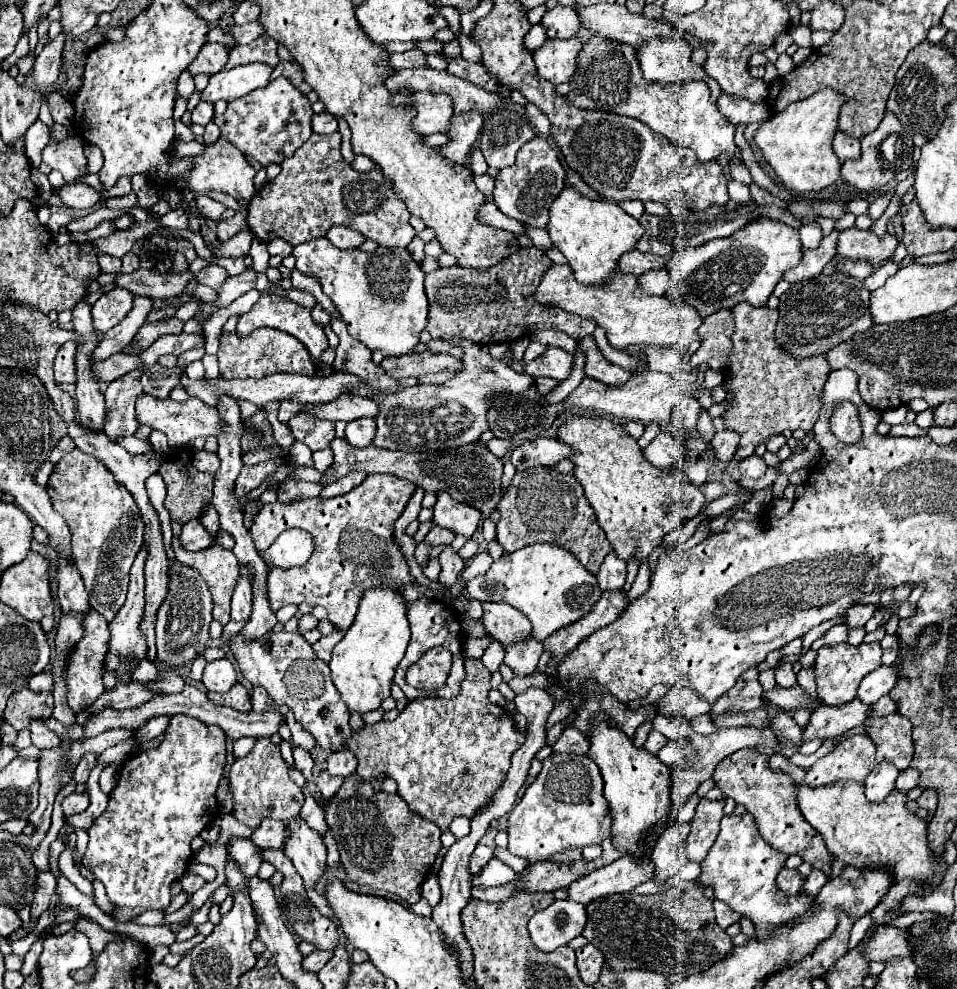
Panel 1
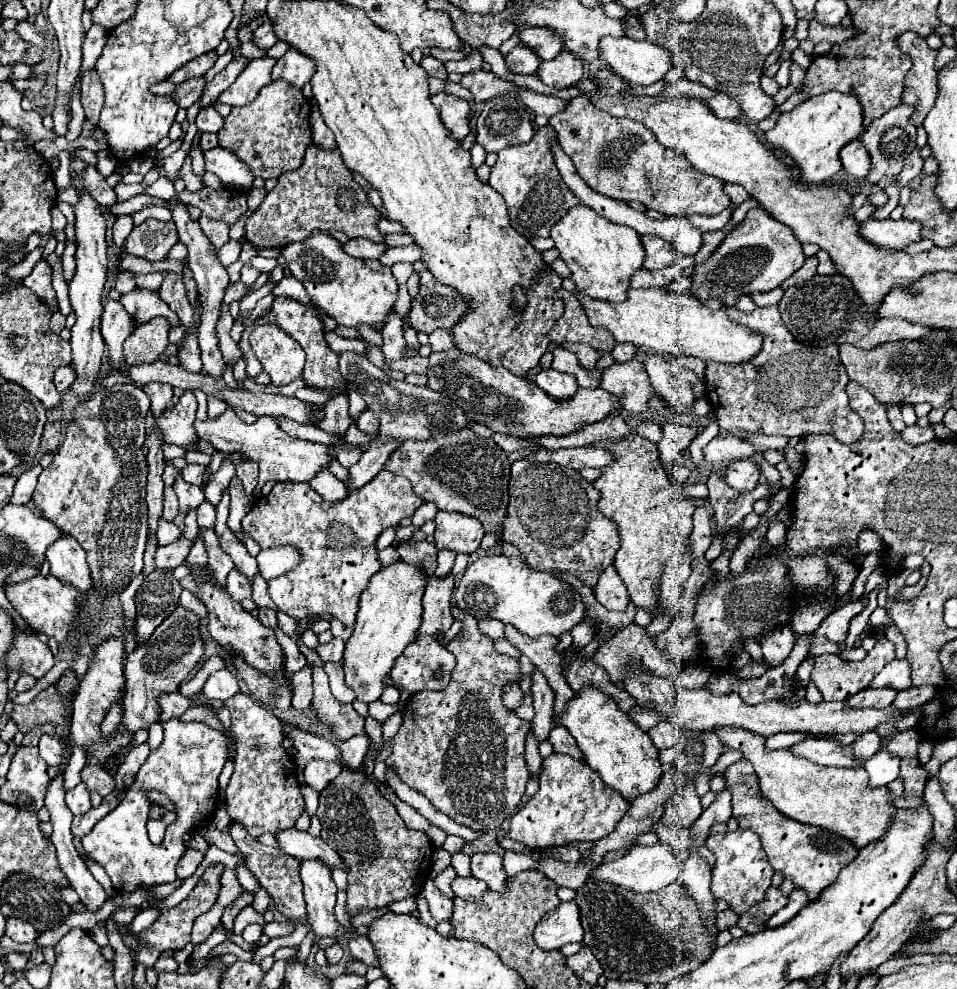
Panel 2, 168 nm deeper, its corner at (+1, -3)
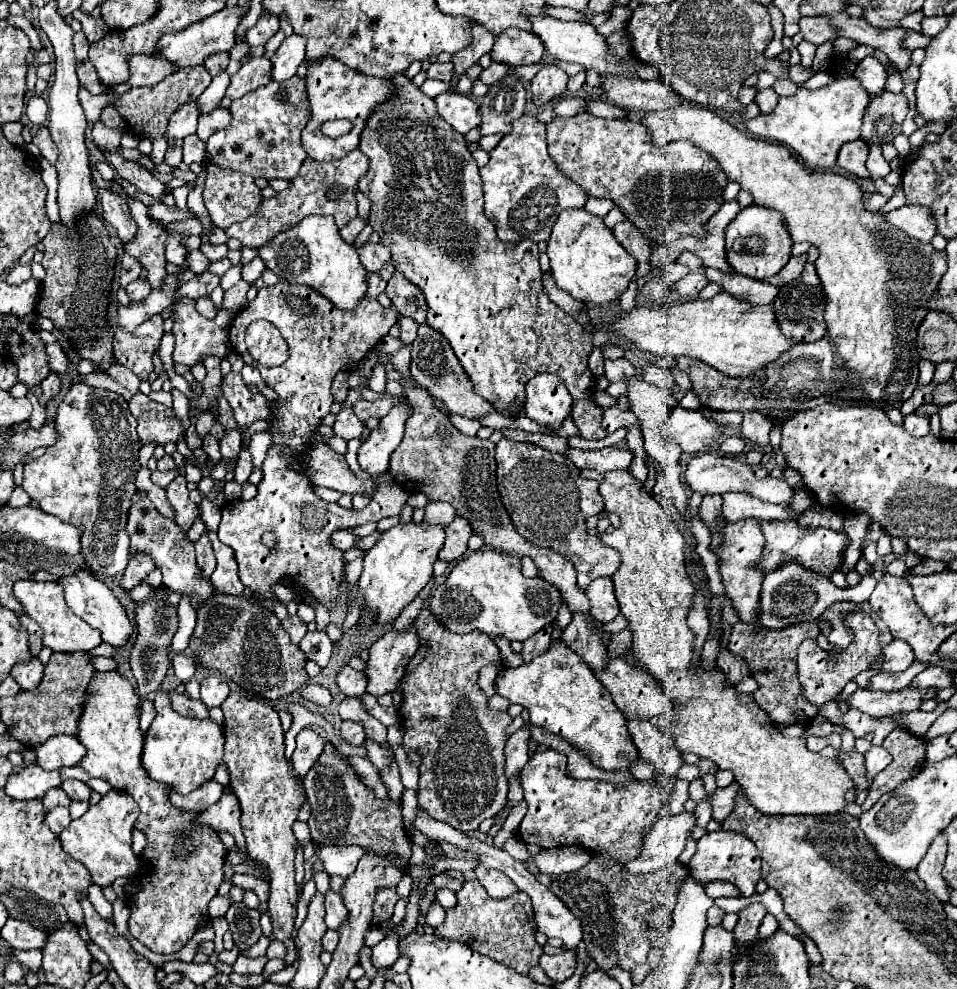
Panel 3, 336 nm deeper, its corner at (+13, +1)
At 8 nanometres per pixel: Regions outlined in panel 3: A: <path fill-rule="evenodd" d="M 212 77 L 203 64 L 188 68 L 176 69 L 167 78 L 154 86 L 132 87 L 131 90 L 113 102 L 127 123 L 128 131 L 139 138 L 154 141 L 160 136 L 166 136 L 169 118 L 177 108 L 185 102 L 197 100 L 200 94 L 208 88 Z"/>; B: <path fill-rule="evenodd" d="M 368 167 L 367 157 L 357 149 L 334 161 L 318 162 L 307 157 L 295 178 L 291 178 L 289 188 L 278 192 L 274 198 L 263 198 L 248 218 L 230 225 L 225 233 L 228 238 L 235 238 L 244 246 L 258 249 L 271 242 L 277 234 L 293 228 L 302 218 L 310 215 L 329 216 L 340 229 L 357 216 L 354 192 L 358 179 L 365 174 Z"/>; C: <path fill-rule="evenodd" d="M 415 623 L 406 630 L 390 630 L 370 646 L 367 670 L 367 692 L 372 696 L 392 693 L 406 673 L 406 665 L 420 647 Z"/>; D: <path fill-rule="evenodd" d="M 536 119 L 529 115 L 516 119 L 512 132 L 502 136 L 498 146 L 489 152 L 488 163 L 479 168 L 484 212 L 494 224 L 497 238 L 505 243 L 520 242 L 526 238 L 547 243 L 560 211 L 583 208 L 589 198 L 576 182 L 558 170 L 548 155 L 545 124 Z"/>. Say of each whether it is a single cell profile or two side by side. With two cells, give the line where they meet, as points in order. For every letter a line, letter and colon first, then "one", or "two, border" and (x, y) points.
A: one
B: one
C: one
D: one

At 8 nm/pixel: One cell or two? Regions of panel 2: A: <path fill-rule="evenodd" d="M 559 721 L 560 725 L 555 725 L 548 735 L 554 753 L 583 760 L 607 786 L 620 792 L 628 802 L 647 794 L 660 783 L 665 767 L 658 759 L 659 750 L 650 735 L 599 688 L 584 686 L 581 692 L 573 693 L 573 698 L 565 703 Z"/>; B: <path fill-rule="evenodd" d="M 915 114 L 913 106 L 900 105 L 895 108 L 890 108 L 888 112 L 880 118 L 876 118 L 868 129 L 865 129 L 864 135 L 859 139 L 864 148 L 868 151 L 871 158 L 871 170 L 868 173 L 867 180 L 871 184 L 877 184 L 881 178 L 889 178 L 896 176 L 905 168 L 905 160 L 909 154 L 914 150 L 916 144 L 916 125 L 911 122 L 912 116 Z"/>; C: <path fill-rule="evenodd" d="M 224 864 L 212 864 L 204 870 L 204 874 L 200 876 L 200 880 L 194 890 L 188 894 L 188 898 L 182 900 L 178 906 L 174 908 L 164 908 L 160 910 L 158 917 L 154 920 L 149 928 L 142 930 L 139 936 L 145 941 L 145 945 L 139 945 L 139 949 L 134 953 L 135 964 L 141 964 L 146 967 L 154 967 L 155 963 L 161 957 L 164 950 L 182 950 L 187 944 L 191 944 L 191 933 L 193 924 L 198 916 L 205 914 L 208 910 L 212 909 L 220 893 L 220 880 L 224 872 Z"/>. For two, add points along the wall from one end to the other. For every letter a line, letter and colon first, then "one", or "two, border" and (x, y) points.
A: two, border (560, 725), (573, 737), (583, 759)
B: one
C: one

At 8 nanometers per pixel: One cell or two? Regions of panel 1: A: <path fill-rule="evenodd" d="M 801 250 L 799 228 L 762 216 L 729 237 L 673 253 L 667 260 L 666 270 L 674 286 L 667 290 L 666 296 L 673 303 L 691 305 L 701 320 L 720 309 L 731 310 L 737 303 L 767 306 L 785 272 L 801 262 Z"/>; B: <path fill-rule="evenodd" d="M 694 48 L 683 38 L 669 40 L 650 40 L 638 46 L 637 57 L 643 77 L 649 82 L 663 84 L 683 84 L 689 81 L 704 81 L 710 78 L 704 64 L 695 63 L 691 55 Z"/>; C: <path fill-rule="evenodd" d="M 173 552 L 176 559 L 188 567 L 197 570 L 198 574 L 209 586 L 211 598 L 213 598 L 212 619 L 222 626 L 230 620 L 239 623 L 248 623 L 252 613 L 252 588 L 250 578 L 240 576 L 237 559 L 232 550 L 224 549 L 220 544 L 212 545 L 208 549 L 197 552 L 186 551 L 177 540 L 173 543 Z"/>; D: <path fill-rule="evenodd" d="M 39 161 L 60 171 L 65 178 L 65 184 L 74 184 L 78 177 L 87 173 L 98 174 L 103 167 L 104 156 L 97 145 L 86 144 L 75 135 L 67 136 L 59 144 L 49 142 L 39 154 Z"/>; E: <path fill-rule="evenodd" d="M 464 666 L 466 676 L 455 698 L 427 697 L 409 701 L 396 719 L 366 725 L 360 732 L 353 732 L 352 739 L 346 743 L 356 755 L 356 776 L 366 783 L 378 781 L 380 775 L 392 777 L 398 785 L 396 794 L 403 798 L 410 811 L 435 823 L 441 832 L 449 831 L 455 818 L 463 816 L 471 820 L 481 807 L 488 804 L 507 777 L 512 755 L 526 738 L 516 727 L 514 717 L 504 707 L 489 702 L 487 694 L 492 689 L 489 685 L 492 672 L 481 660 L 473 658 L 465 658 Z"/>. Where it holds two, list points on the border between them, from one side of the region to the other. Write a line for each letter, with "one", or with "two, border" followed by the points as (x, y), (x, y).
A: one
B: one
C: two, border (240, 576), (233, 585), (229, 604), (230, 619)
D: two, border (85, 143), (83, 145), (83, 153), (86, 159), (87, 172)
E: one

